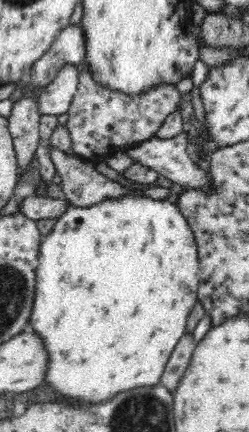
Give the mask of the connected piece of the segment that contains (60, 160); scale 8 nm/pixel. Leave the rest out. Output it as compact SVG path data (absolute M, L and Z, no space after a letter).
M53 145L49 147L49 156L51 162L55 164L56 173L61 176L63 192L70 204L77 207L87 207L97 205L103 201L121 200L130 195L145 196L155 200L166 200L171 195L170 189L163 189L161 186L153 189L145 189L145 191L136 191L135 189L127 189L117 181L107 178L95 168L94 162L85 161L81 157L65 154Z

